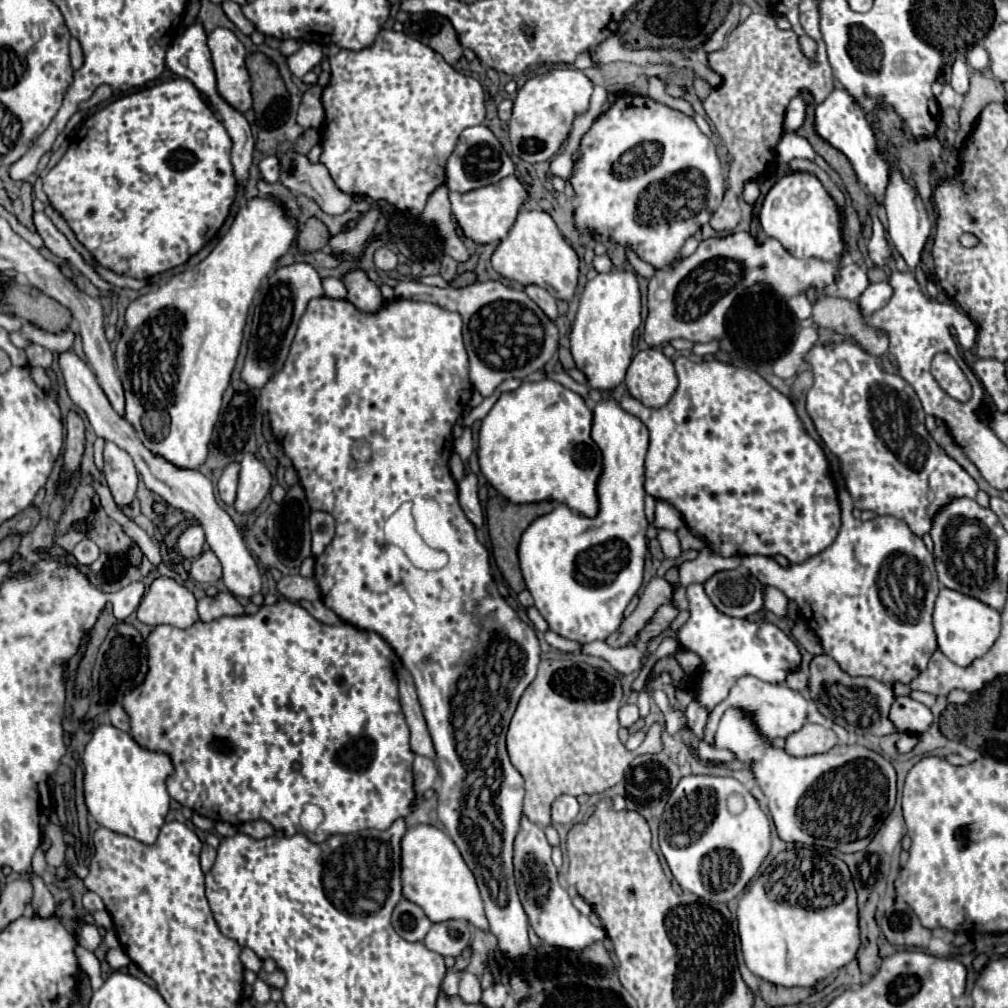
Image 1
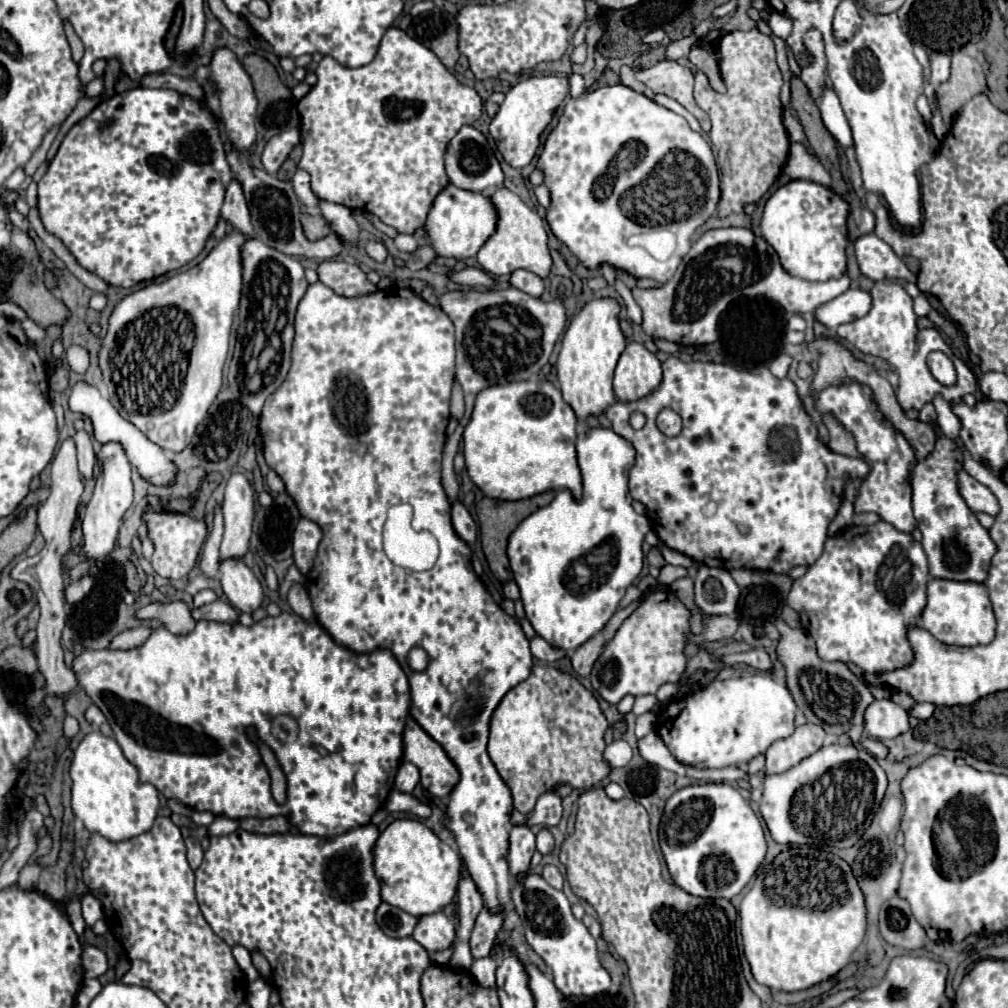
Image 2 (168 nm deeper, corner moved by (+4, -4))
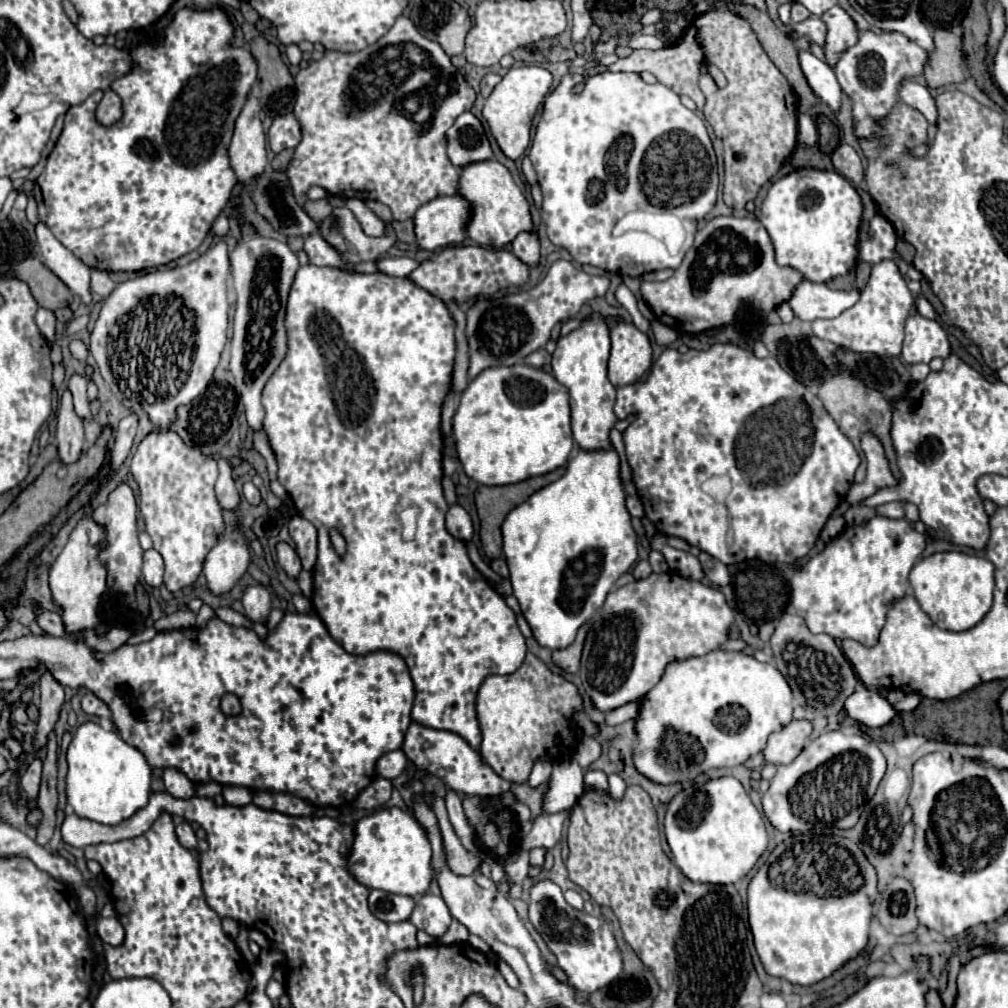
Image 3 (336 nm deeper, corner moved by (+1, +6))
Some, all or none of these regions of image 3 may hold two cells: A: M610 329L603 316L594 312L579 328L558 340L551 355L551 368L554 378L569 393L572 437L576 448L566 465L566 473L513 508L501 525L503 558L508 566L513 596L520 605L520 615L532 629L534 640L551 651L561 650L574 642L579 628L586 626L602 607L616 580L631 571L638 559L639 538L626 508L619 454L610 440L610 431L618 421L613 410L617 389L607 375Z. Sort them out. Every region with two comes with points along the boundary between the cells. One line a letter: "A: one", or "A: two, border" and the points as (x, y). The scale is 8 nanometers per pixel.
A: two, border (612, 447), (605, 450), (576, 448)

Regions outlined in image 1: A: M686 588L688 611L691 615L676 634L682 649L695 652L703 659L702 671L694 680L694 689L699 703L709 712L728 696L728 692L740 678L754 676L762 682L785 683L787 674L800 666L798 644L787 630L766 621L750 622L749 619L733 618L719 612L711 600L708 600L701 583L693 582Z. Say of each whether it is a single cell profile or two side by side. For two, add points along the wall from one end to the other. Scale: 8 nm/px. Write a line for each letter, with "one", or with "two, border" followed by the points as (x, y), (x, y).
A: one

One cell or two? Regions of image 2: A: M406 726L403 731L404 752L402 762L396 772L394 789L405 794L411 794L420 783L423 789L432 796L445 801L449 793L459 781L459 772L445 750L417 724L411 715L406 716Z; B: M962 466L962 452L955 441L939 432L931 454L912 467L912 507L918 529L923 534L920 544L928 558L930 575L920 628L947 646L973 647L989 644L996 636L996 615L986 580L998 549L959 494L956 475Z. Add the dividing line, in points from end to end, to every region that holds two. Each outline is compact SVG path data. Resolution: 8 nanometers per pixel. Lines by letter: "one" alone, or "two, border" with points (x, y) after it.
A: two, border (402, 759), (410, 761), (418, 769), (420, 782)
B: two, border (930, 579), (952, 579), (985, 584)

